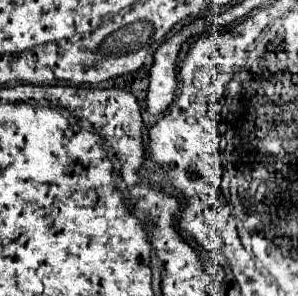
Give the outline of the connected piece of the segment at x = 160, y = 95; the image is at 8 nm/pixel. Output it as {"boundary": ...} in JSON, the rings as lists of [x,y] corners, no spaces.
{"boundary":[[[193,22],[157,48],[155,62],[151,66],[151,76],[149,76],[149,90],[147,90],[147,112],[149,114],[155,114],[155,116],[163,114],[173,102],[175,88],[177,88],[177,78],[175,78],[177,58],[175,56],[179,54],[181,44],[187,38],[197,36],[197,34],[199,34],[199,22]]]}

